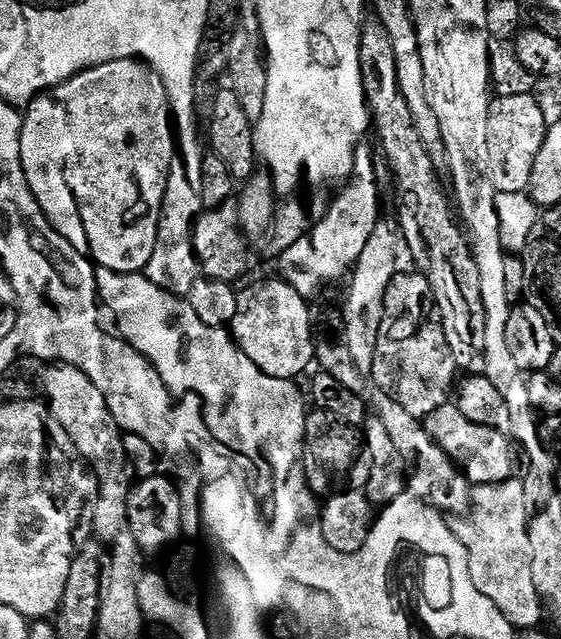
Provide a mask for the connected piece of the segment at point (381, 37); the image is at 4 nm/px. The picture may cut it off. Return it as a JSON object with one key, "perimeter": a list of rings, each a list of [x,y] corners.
{"perimeter":[[[368,19],[361,26],[362,43],[359,44],[359,66],[362,67],[363,91],[368,101],[369,116],[372,118],[374,131],[378,133],[378,139],[382,149],[392,167],[398,185],[398,195],[402,209],[400,211],[400,225],[402,241],[412,252],[416,261],[421,261],[423,272],[435,281],[435,291],[439,304],[446,313],[444,321],[444,334],[448,345],[452,348],[452,354],[457,366],[461,370],[472,375],[483,374],[484,371],[484,340],[486,339],[486,311],[482,305],[482,286],[478,283],[478,263],[474,263],[472,246],[462,228],[461,222],[455,216],[444,213],[450,207],[450,197],[444,194],[446,185],[440,182],[441,174],[434,167],[430,155],[426,151],[419,132],[414,125],[414,117],[406,99],[402,96],[401,87],[398,85],[398,71],[395,66],[394,47],[391,44],[390,35],[386,27],[380,21]]]}

